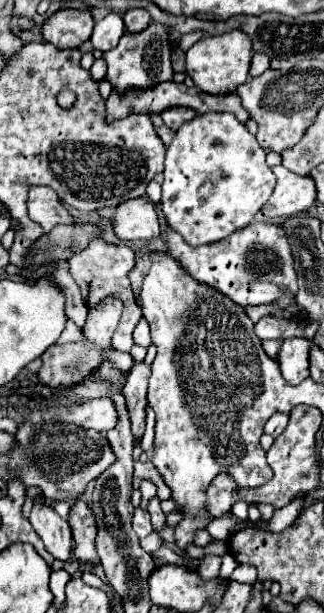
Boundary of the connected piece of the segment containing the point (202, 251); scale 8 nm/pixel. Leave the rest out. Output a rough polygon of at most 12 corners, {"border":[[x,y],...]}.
{"border":[[167,222],[171,254],[235,304],[297,290],[279,224],[253,222],[189,246]]}

